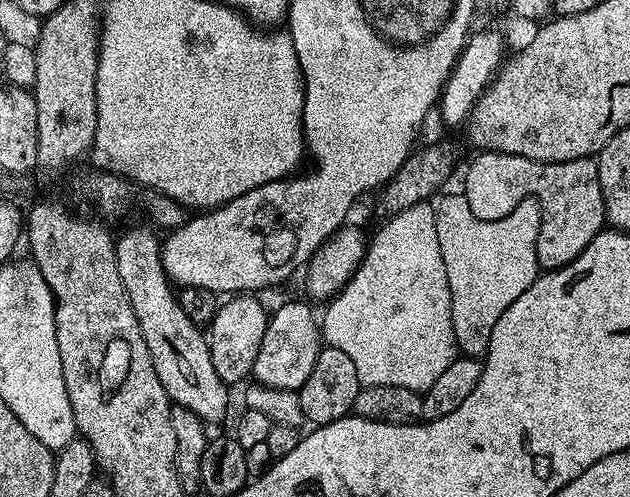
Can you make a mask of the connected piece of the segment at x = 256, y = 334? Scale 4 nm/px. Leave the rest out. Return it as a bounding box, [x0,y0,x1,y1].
[207,294,269,386]

